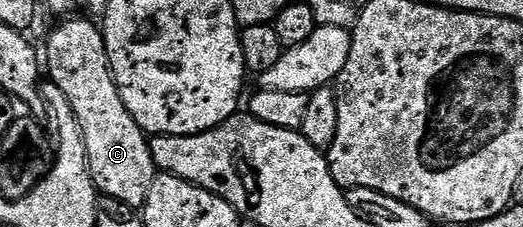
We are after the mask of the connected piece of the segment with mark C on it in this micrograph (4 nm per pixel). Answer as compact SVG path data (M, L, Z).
M78 16L59 20L62 22L51 31L46 41L44 65L50 68L52 85L64 91L80 121L91 177L99 194L141 210L156 176L150 143L136 119L132 119L128 107L124 107L124 99L120 99L101 28Z

